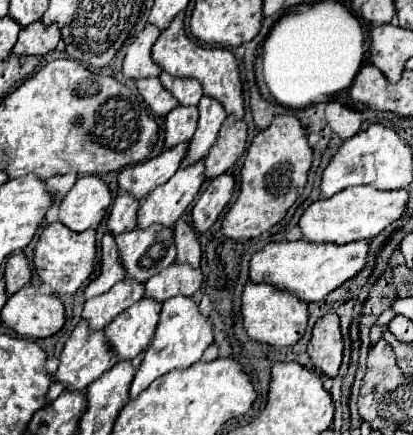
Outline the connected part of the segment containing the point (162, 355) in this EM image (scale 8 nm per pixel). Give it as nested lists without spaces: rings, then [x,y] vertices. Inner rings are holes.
[[[171,297],[163,303],[159,313],[159,323],[153,335],[151,345],[143,353],[143,361],[135,373],[135,379],[131,383],[129,397],[135,399],[141,391],[145,391],[157,377],[173,371],[173,369],[187,369],[193,363],[197,363],[203,355],[203,351],[213,343],[213,331],[211,321],[203,317],[197,309],[197,303],[191,297]]]

